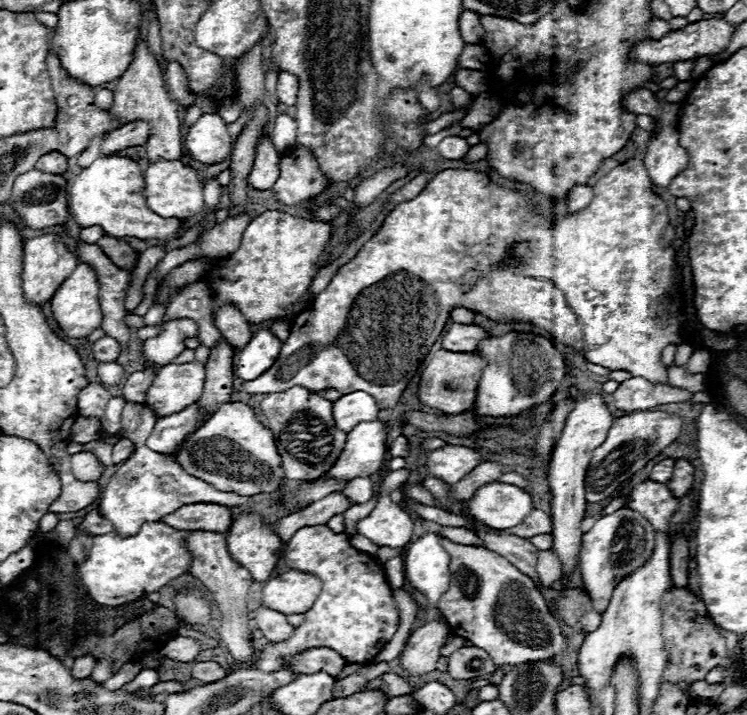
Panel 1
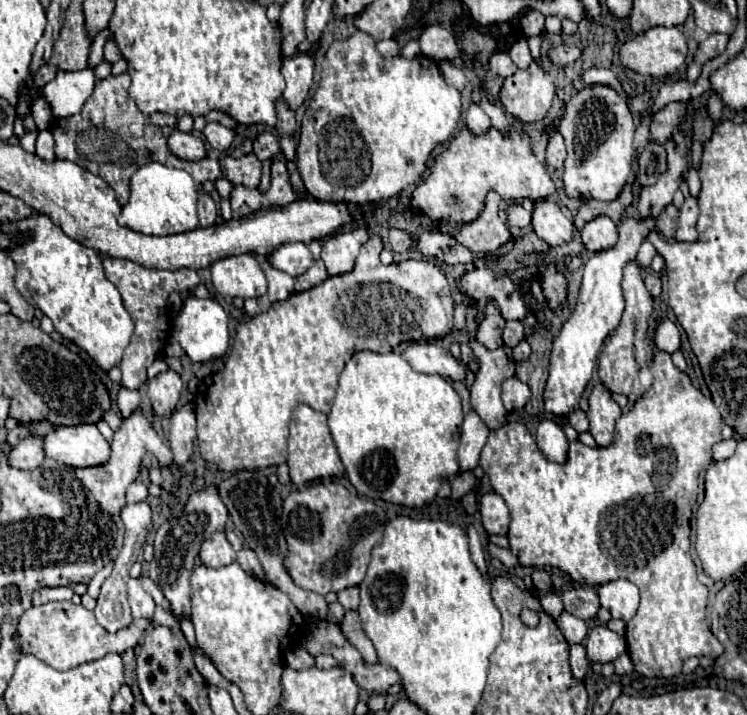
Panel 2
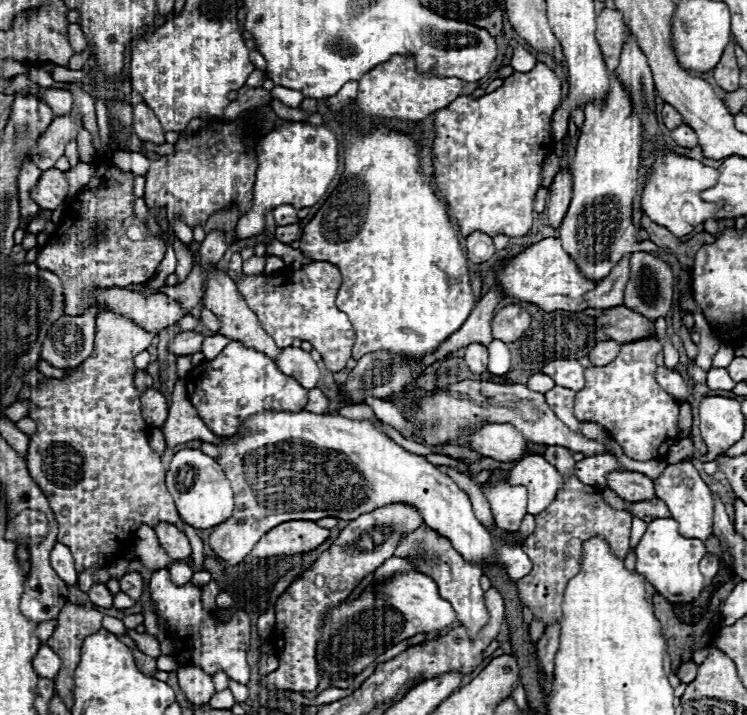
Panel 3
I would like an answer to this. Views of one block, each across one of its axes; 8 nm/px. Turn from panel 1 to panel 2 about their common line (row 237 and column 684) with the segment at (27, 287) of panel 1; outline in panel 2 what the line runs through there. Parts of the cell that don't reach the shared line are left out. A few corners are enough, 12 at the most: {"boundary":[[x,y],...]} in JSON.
{"boundary":[[678,26],[632,36],[618,56],[654,78],[684,64],[688,44]]}

